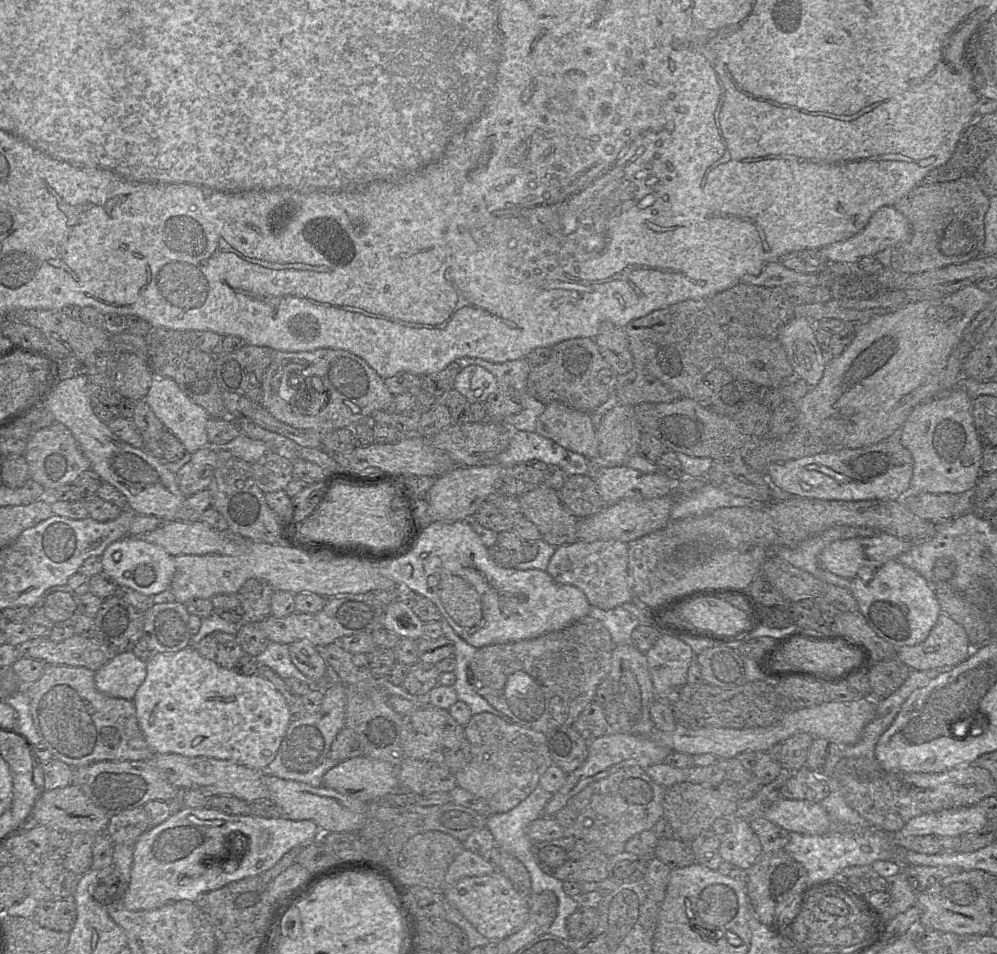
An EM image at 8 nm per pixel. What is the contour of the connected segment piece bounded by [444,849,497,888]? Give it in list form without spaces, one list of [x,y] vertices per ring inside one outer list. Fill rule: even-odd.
[[[463,849],[446,871],[444,888],[452,886],[462,878],[484,876],[496,870],[497,868],[487,862],[481,854]]]

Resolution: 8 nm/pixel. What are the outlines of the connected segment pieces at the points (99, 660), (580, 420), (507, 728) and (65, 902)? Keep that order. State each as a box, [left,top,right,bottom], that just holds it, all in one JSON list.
[[18,634,116,671],[535,401,598,459],[455,712,553,814],[31,896,77,933]]

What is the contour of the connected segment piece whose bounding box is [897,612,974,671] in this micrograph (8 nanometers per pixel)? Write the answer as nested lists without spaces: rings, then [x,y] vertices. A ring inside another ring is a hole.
[[[942,612],[926,640],[915,646],[899,648],[897,659],[912,670],[925,671],[945,666],[957,666],[970,657],[973,649],[965,629],[949,615]]]

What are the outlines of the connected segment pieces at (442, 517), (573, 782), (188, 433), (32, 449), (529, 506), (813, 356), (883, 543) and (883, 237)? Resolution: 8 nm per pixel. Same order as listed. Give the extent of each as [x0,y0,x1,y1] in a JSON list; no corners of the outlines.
[[426,464,503,522],[544,729,674,817],[144,377,211,453],[23,422,91,495],[518,484,579,547],[777,317,828,387],[819,533,915,579],[819,206,910,263]]

